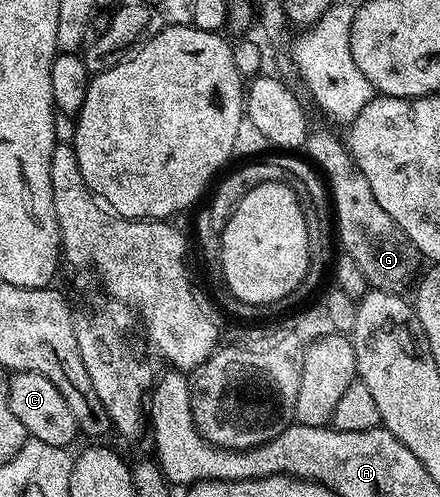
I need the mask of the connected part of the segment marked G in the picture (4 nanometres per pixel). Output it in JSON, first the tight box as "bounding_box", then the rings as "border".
{"bounding_box":[303,129,418,293],"border":[[[326,129],[309,131],[304,139],[303,155],[322,173],[330,193],[331,207],[336,207],[336,228],[340,231],[340,244],[343,255],[358,262],[358,270],[366,274],[369,285],[382,292],[403,293],[404,287],[416,272],[418,253],[408,240],[408,235],[378,206],[366,174],[362,174],[352,161],[345,141],[331,136]]]}

